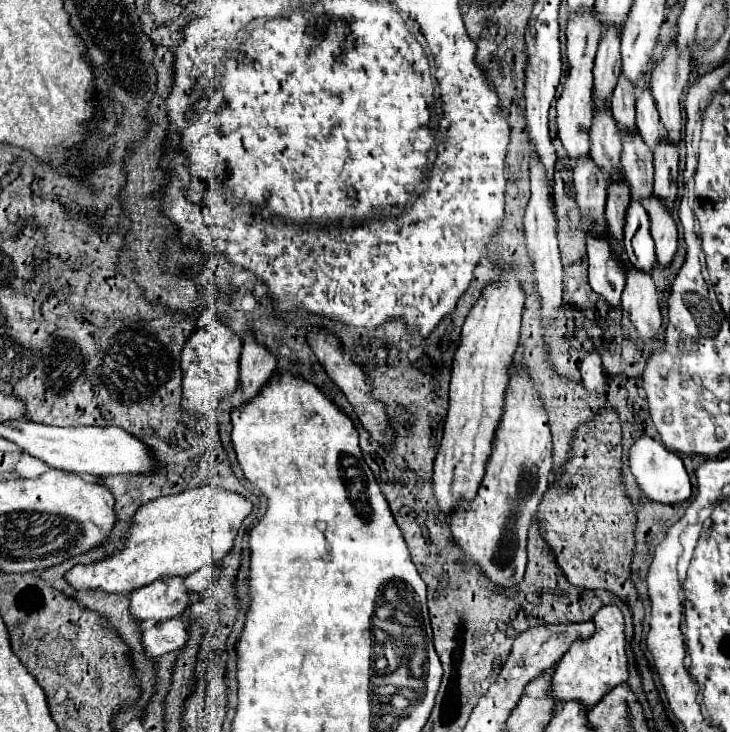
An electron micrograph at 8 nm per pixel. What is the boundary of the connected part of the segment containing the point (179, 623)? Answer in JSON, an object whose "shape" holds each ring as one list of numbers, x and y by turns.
{"shape":[[181,618,147,624,141,630,141,644,147,658,159,658,167,652,175,652,187,640,187,624]]}

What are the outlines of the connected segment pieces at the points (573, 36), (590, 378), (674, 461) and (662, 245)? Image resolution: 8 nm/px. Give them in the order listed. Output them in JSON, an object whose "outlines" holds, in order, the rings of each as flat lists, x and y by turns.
{"outlines":[[[593,12,589,16,581,16,581,20,569,20,567,24,567,60,569,72,563,84,563,92,557,100,557,138,561,140,567,156,571,160,581,160,589,156,591,150,591,120,593,120,593,60,597,54,601,32,597,32,597,20,593,20]],[[591,352,583,364,581,364,581,378,583,378,583,386,587,392,603,392,607,380,603,374,603,366,601,366,601,358,597,352]],[[641,436,631,448,629,448,629,468,631,474,637,480,637,486,645,494,647,500,659,502,659,504,673,504,673,502,683,502,691,496,691,482,685,472,685,466,681,458,665,448,659,440,653,440,651,436]],[[655,196,649,198,649,204,643,204,651,218,651,232,655,240,657,262,661,268,669,268,675,252,677,252,677,226,671,218,671,212,663,208]]]}

